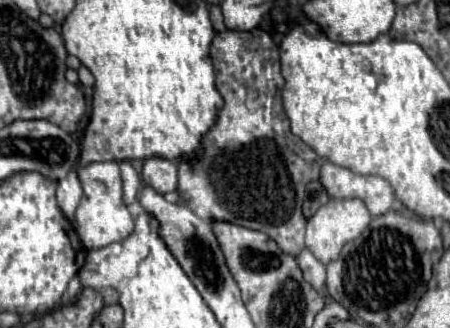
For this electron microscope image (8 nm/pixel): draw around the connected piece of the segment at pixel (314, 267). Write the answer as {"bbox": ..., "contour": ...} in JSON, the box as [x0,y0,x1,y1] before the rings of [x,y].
{"bbox":[297,247,325,291],"contour":[[[307,247],[297,255],[297,263],[301,265],[305,281],[315,285],[317,291],[323,291],[323,285],[325,285],[325,265],[321,261],[317,261]]]}

